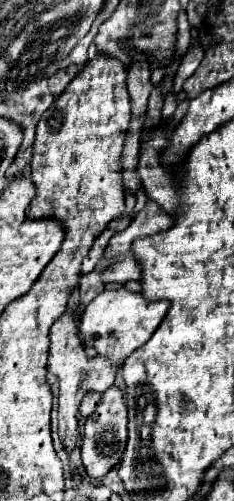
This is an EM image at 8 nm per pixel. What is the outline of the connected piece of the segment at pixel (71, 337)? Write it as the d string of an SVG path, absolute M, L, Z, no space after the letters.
M65 313L53 327L51 327L51 349L49 349L49 371L55 373L59 377L61 383L61 395L63 399L59 399L59 435L63 445L71 447L79 441L79 425L77 425L77 411L79 405L85 397L85 393L103 393L107 387L111 387L117 369L121 367L121 363L109 363L109 359L103 357L93 357L87 359L85 349L81 347L81 341L77 339L77 323L73 319L73 315Z

